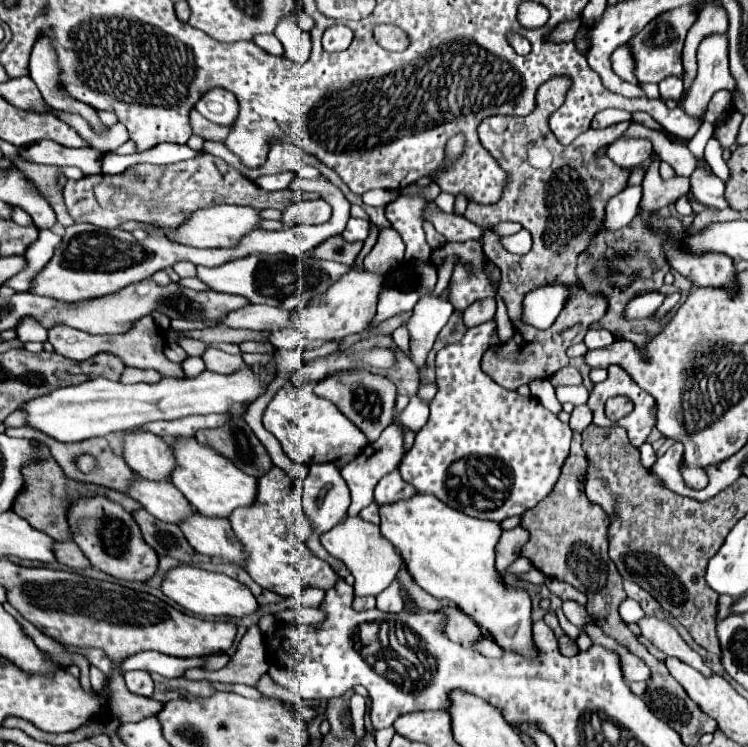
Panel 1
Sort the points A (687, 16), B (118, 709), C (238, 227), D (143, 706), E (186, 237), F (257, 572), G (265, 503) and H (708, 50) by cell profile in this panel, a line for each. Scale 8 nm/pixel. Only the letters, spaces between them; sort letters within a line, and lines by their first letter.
A
B D
C E
F G
H

